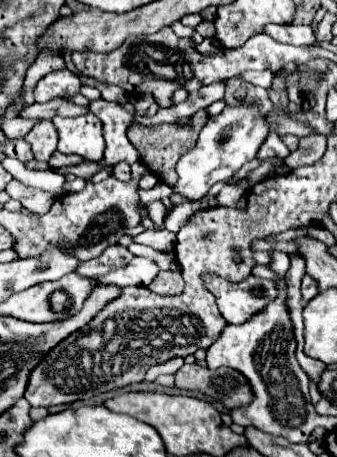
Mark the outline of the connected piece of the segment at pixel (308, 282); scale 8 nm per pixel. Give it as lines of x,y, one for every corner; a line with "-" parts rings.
307,274
303,276
301,294
303,294
303,304
307,304
309,298
313,298
313,294
317,294
317,282
313,282
313,278
309,278

